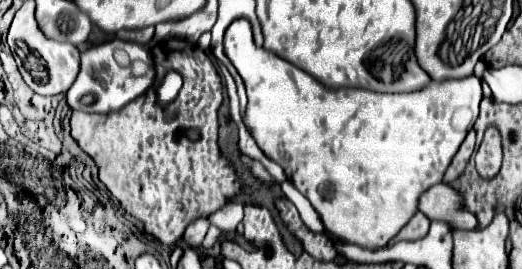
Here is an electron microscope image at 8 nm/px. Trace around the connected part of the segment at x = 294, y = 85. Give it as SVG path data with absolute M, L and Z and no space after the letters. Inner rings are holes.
M245 18L235 20L227 28L227 34L225 34L225 54L231 58L233 66L237 68L237 72L241 74L241 78L245 82L249 102L247 102L247 108L245 108L243 124L249 128L249 132L255 138L257 146L263 150L263 154L267 158L271 158L273 162L277 162L285 170L285 174L293 182L293 186L311 202L311 206L317 210L317 214L319 214L319 218L321 218L321 222L325 226L325 232L331 238L341 240L345 244L357 244L361 248L377 250L377 248L387 246L399 234L399 230L415 216L417 204L419 204L419 196L427 188L431 188L433 184L443 180L443 174L445 174L447 166L451 164L451 160L457 154L461 142L465 140L467 132L473 128L477 116L479 116L479 102L483 98L483 94L481 94L481 80L477 76L469 76L469 78L461 78L461 80L443 80L443 82L431 80L423 90L407 92L407 94L379 94L379 92L363 90L363 88L337 88L337 90L325 88L313 76L309 76L307 72L301 72L301 68L285 62L283 58L279 58L273 52L267 52L265 48L257 48L253 44L251 24Z

